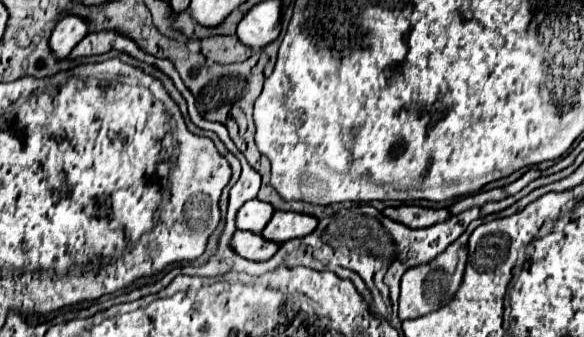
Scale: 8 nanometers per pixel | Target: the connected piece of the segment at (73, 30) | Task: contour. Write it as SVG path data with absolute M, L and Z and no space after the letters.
M78 16L62 18L50 34L50 50L54 58L64 60L72 52L72 48L86 36L86 32L88 32L88 26L82 18Z

